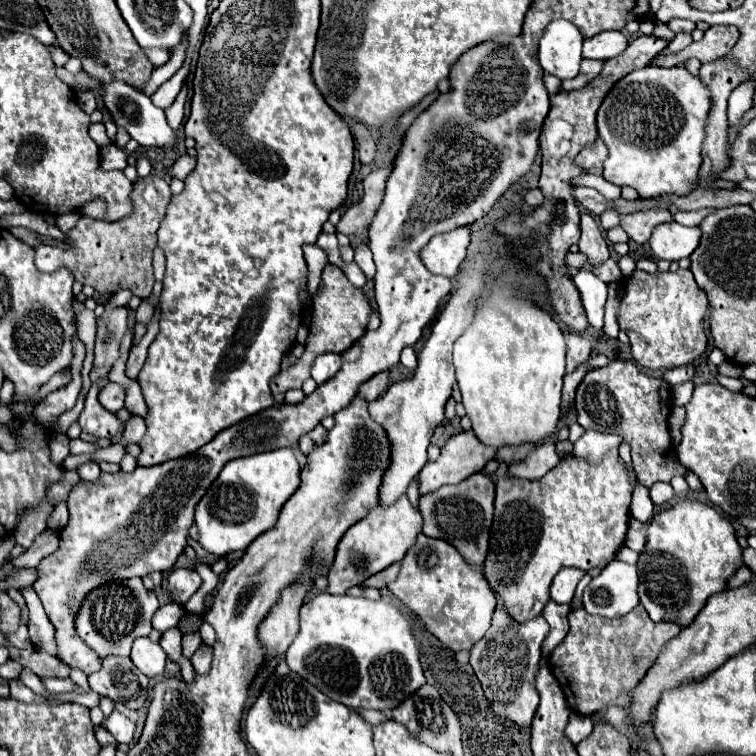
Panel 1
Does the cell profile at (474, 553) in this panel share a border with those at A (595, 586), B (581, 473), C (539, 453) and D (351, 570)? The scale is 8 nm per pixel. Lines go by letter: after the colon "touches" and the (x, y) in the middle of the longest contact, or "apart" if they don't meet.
A: apart
B: touches (491, 525)
C: apart
D: touches (422, 517)

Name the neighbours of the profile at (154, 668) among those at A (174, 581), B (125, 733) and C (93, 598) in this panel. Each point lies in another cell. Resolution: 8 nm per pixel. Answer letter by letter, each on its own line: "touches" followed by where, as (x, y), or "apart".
A: apart
B: apart
C: touches (134, 640)

